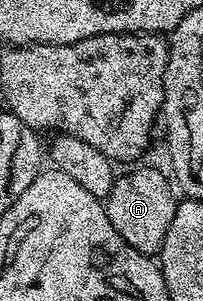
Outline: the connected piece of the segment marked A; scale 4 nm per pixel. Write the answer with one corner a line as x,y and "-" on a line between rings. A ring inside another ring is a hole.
148,165
132,169
129,173
121,172
110,195
103,198
104,210
110,223
114,223
114,231
118,231
118,235
122,235
122,239
126,239
126,243
139,253
159,254
166,231
170,231
170,222
174,219
178,197
169,174
165,170
164,173

